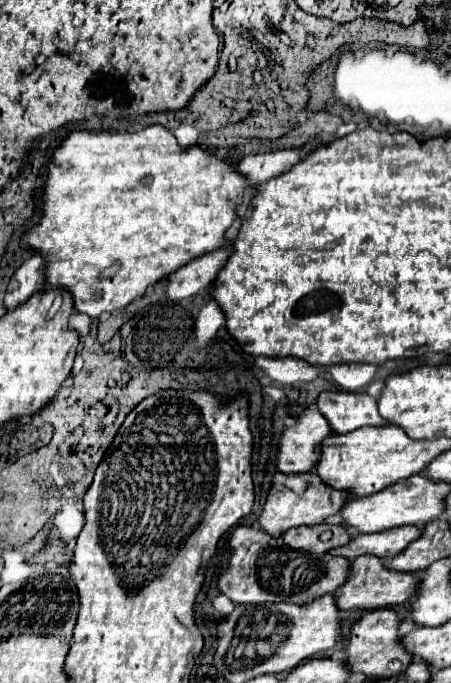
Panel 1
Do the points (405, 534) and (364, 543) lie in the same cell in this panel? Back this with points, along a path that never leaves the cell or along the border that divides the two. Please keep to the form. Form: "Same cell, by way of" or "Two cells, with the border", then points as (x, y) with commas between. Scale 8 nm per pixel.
Same cell, by way of (384, 542)

